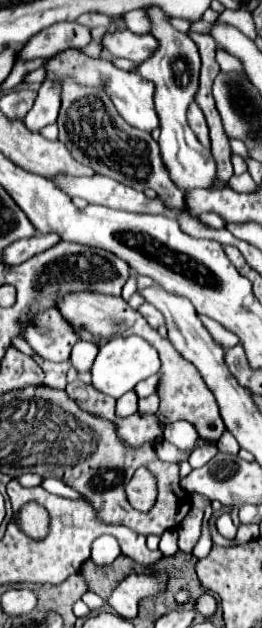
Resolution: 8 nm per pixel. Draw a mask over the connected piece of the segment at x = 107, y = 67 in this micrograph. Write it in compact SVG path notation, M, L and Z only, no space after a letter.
M77 49L63 51L61 55L51 57L51 61L45 65L45 69L49 71L49 79L63 81L65 77L75 77L79 83L85 83L89 87L105 87L105 91L113 99L119 115L129 125L133 125L137 129L143 129L143 131L149 131L149 133L155 127L159 127L159 117L157 117L157 111L155 111L155 103L153 103L155 85L151 81L143 79L139 73L121 71L121 69L113 67L109 59L89 59L83 53L79 53Z

